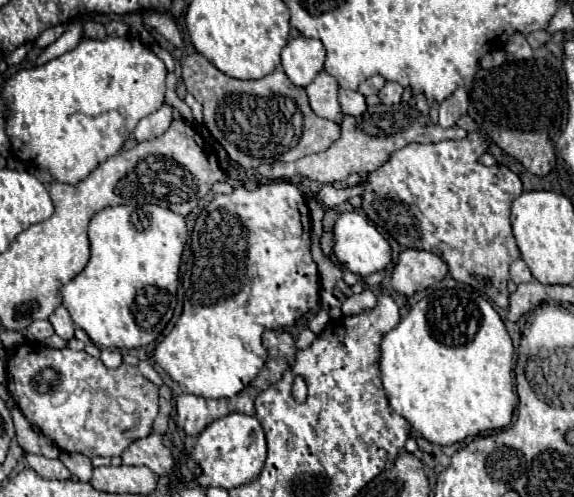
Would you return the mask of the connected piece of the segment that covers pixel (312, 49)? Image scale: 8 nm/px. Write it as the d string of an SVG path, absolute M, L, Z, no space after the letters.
M297 36L281 52L281 64L285 74L295 86L309 86L323 70L325 46L321 40Z

